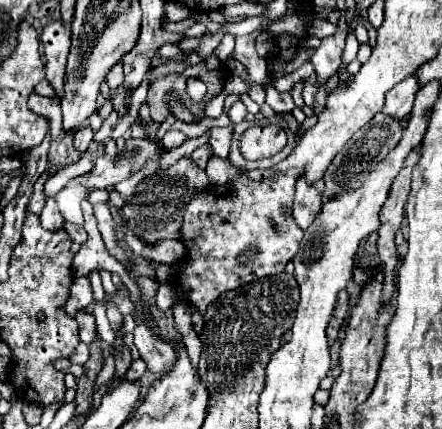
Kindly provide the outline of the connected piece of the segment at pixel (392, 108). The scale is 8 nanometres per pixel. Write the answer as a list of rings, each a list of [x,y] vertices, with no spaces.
[[[408,77],[404,79],[400,85],[396,85],[394,89],[388,91],[386,95],[386,103],[384,103],[384,113],[396,119],[404,119],[410,111],[412,111],[412,103],[414,103],[414,95],[418,91],[418,83],[416,77]]]

